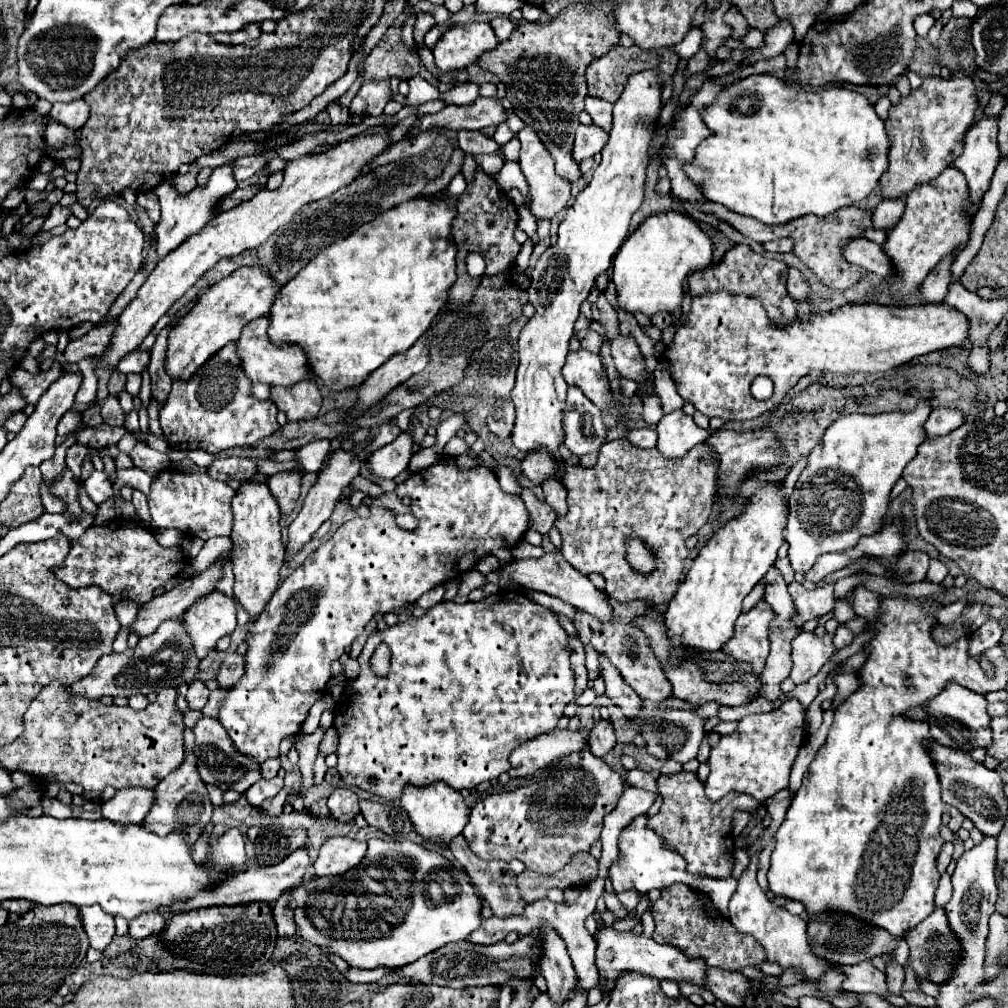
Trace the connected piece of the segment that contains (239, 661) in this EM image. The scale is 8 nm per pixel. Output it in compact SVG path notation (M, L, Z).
M229 652L229 654L225 656L225 660L221 662L221 666L219 666L219 674L217 674L217 684L219 684L219 688L223 688L223 690L231 688L231 686L241 678L243 668L245 668L243 656L237 654L237 652Z

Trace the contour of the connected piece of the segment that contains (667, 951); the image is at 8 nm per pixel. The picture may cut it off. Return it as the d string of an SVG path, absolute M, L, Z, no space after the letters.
M601 926L597 930L597 970L599 970L599 990L601 994L609 994L615 988L617 978L623 972L639 972L653 978L669 978L669 980L687 980L691 984L701 984L705 980L705 960L689 960L681 950L659 944L653 938L637 936L633 932L617 932L613 926Z

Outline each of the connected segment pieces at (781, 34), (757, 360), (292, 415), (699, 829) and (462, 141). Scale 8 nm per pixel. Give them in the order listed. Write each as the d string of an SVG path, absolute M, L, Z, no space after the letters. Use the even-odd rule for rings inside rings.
M781 20L775 28L771 28L769 32L765 32L765 46L753 52L745 52L745 56L749 58L749 62L745 64L753 64L761 58L773 58L783 54L783 50L793 42L793 30L789 28L789 24L785 24L785 20Z
M719 290L719 292L707 292L707 294L701 294L701 296L695 296L693 298L693 304L691 304L691 310L687 314L687 320L677 328L675 332L675 338L673 338L673 344L663 352L663 358L667 360L667 370L671 372L671 378L675 380L677 384L677 392L679 396L685 400L685 402L691 402L695 406L695 410L699 410L701 414L705 414L707 418L713 418L713 416L719 416L723 420L751 420L751 418L757 418L761 416L763 412L771 410L777 402L783 400L783 396L803 378L803 376L817 376L817 374L855 374L855 372L887 372L899 364L905 364L909 362L911 358L915 356L921 356L921 354L927 354L927 352L935 352L935 350L945 350L945 348L951 348L951 346L961 346L969 336L969 320L965 320L965 316L961 316L961 312L957 312L955 308L949 308L945 302L941 304L915 304L915 306L883 306L883 304L877 304L877 302L869 302L869 304L845 304L837 310L831 310L831 312L821 312L821 314L811 314L809 320L795 320L791 322L789 326L775 326L769 318L767 318L767 312L765 308L761 306L761 302L755 298L755 296L743 296L743 294L731 294L731 292L725 292L725 290ZM757 376L769 376L775 384L775 390L773 390L773 396L769 400L757 400L751 396L751 382L757 378Z
M303 380L303 382L297 382L293 386L271 386L271 400L277 404L277 408L281 412L287 414L287 420L311 420L319 414L319 408L321 408L321 394L319 394L319 388L315 382L309 382L309 380Z
M693 772L659 776L657 786L663 798L663 806L657 816L649 818L649 828L663 836L665 842L687 860L687 872L707 878L729 878L735 862L731 818L735 810L753 812L757 808L755 800L747 794L732 792L719 802L711 802L703 792L703 784L697 780Z
M461 130L459 132L459 148L463 152L485 152L485 154L495 154L499 150L499 144L493 138L483 136L481 132L469 132L469 130Z

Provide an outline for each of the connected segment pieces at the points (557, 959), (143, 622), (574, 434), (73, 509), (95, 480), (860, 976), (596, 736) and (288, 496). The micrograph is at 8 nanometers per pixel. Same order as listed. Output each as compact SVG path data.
M541 928L541 932L545 932L545 956L541 956L541 974L547 980L547 996L553 1000L553 1004L563 1004L575 992L577 976L573 972L569 954L565 952L565 942L549 928Z
M213 564L207 572L185 580L183 584L171 588L161 596L155 596L147 604L141 604L135 622L127 626L127 632L137 634L141 638L153 634L161 622L177 620L181 612L185 612L185 608L189 608L201 596L213 592L219 576L221 576L221 564Z
M575 386L567 392L565 410L565 448L575 456L599 452L607 440L607 428L601 420L599 408L583 396Z
M65 470L63 476L57 482L53 482L53 486L51 486L51 494L59 496L59 498L65 498L67 504L69 504L67 512L71 512L73 516L81 514L81 506L77 502L77 490L79 490L79 482L73 480L69 470Z
M97 470L85 480L85 490L95 504L101 504L113 496L113 484L109 482L107 474L97 472Z
M871 960L853 964L853 966L841 966L841 964L835 964L835 966L845 974L845 980L841 984L843 992L859 992L859 994L873 992L879 996L889 996L885 974L879 972L871 964Z
M597 720L597 724L589 732L591 754L603 758L605 754L611 752L613 746L615 746L615 734L613 734L611 720Z
M281 472L269 478L267 482L271 494L275 496L281 516L289 516L295 508L295 502L299 498L299 486L301 486L301 476L299 472Z

